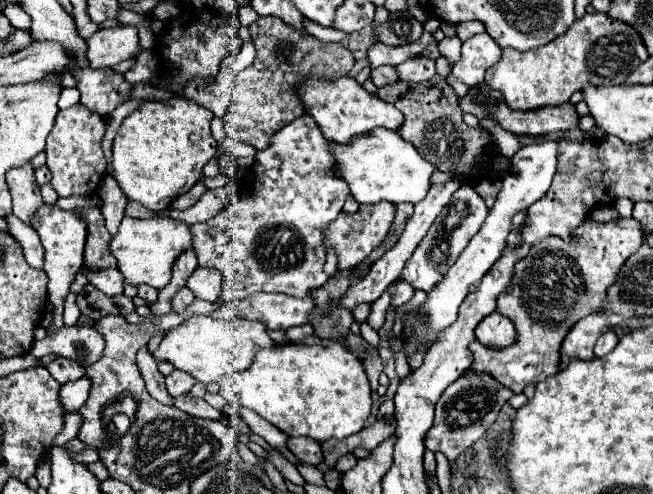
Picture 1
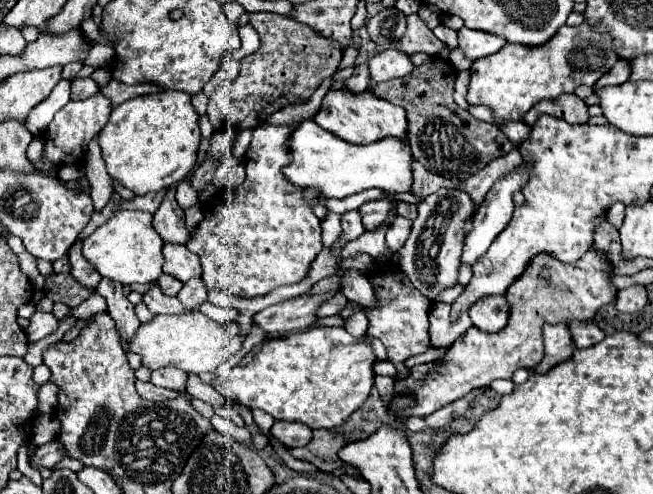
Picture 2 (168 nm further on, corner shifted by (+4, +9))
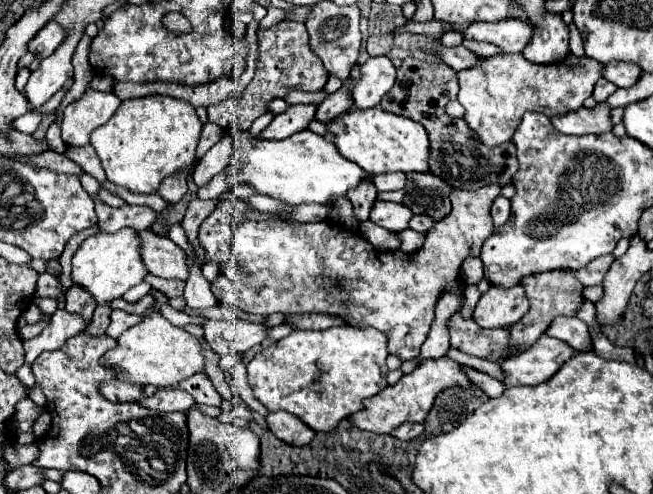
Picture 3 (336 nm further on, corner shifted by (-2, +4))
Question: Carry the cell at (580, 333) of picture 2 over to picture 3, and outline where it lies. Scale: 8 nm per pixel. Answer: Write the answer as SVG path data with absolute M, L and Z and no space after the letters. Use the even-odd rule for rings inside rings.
M555 317L545 331L549 337L555 337L575 351L591 351L591 335L587 325L577 317Z

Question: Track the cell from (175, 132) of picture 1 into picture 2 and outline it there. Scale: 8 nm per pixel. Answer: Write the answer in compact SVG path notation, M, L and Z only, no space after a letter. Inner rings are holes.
M173 90L123 102L111 112L99 138L109 176L137 196L159 192L181 182L197 164L199 142L199 114L191 104L191 94Z

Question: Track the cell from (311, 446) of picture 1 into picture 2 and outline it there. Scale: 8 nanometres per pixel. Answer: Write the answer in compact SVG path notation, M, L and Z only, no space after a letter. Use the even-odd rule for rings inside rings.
M275 422L271 426L271 434L287 448L307 446L313 438L313 430L309 426L299 424L299 422Z

